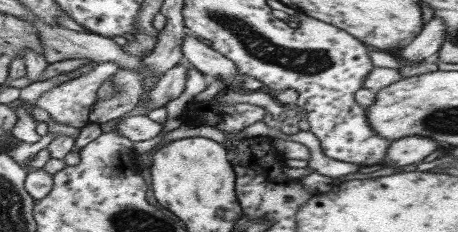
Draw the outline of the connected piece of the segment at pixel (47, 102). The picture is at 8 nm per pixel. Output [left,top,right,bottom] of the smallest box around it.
[33,62,118,129]

